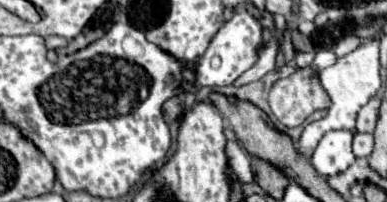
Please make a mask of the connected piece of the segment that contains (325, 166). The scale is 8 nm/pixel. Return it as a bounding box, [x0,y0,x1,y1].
[311,131,355,177]

